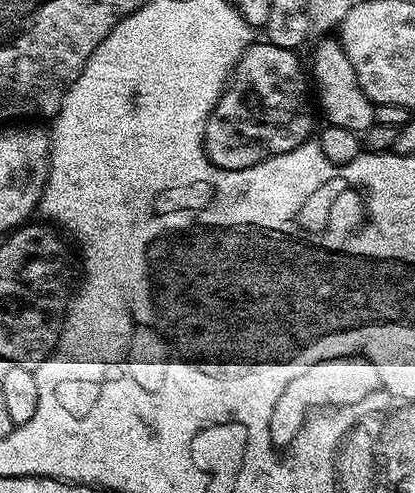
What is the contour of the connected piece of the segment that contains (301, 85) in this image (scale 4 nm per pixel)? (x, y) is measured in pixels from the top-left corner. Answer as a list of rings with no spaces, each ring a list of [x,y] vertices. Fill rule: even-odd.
[[[250,42],[247,50],[239,57],[225,90],[214,105],[213,112],[209,114],[209,120],[205,122],[205,155],[210,163],[223,169],[238,171],[254,167],[265,159],[290,152],[308,142],[315,131],[309,79],[298,59],[299,55],[271,42],[260,42]]]

